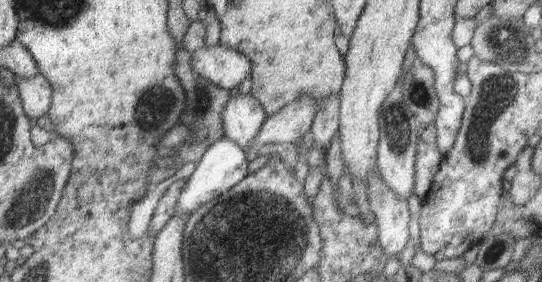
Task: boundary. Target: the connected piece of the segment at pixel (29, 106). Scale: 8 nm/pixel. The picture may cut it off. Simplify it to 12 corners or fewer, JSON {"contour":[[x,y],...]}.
{"contour":[[38,72],[16,82],[28,118],[49,113],[50,81]]}

